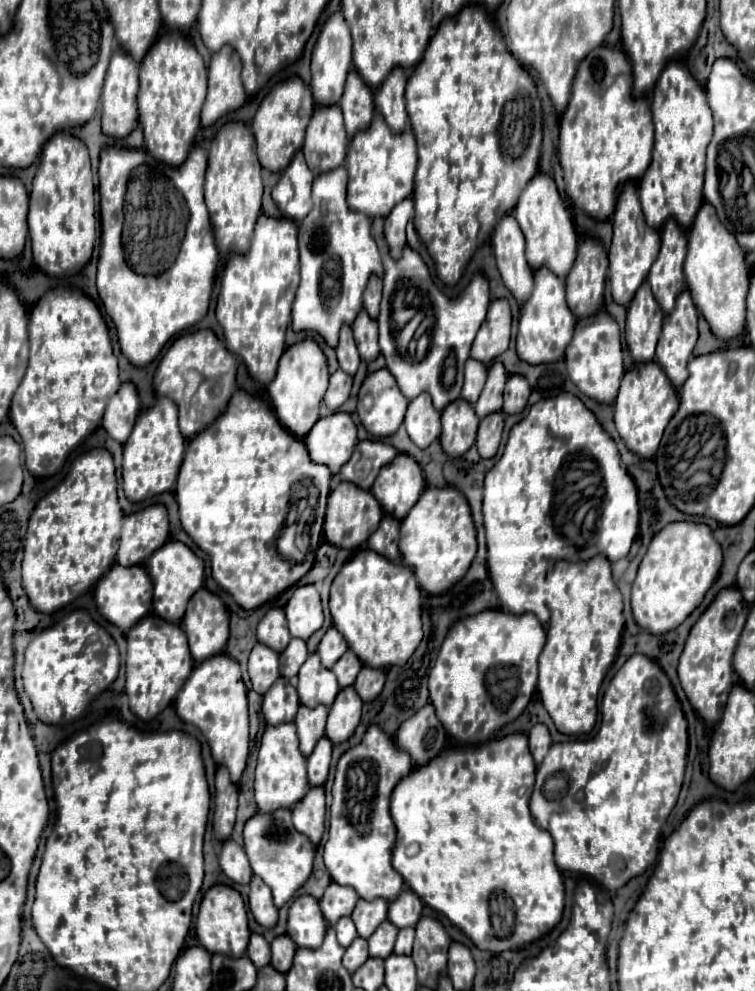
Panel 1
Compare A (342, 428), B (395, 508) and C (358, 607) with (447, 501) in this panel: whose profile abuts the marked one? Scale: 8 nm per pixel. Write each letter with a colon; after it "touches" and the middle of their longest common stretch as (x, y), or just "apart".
A: apart
B: touches (413, 505)
C: touches (414, 577)

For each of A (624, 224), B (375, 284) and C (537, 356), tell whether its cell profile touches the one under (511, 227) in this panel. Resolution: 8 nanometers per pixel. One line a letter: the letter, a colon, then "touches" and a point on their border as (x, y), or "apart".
A: apart
B: apart
C: touches (532, 289)

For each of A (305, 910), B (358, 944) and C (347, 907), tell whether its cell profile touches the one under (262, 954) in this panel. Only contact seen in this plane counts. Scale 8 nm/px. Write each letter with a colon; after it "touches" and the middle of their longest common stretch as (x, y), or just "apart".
A: apart
B: apart
C: apart

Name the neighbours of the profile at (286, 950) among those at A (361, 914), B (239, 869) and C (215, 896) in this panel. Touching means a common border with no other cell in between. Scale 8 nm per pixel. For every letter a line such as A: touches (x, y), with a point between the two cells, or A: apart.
A: apart
B: apart
C: apart

